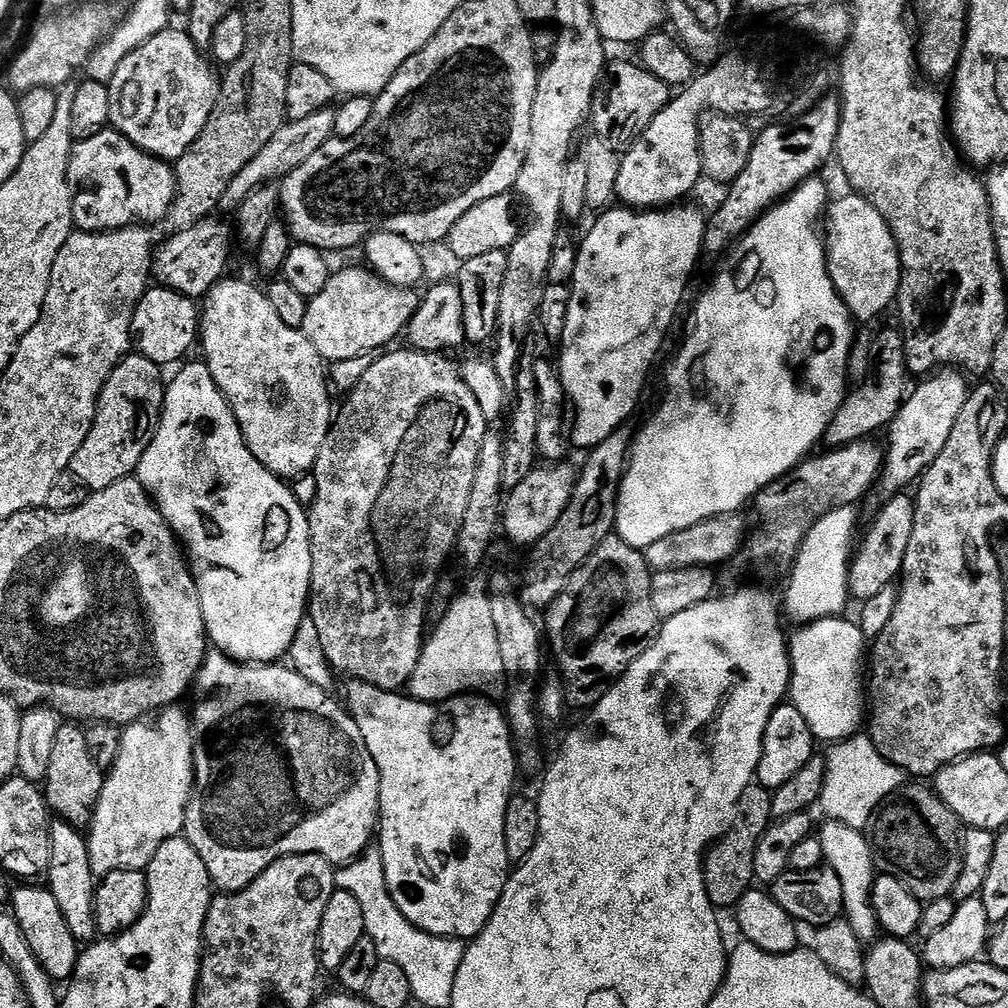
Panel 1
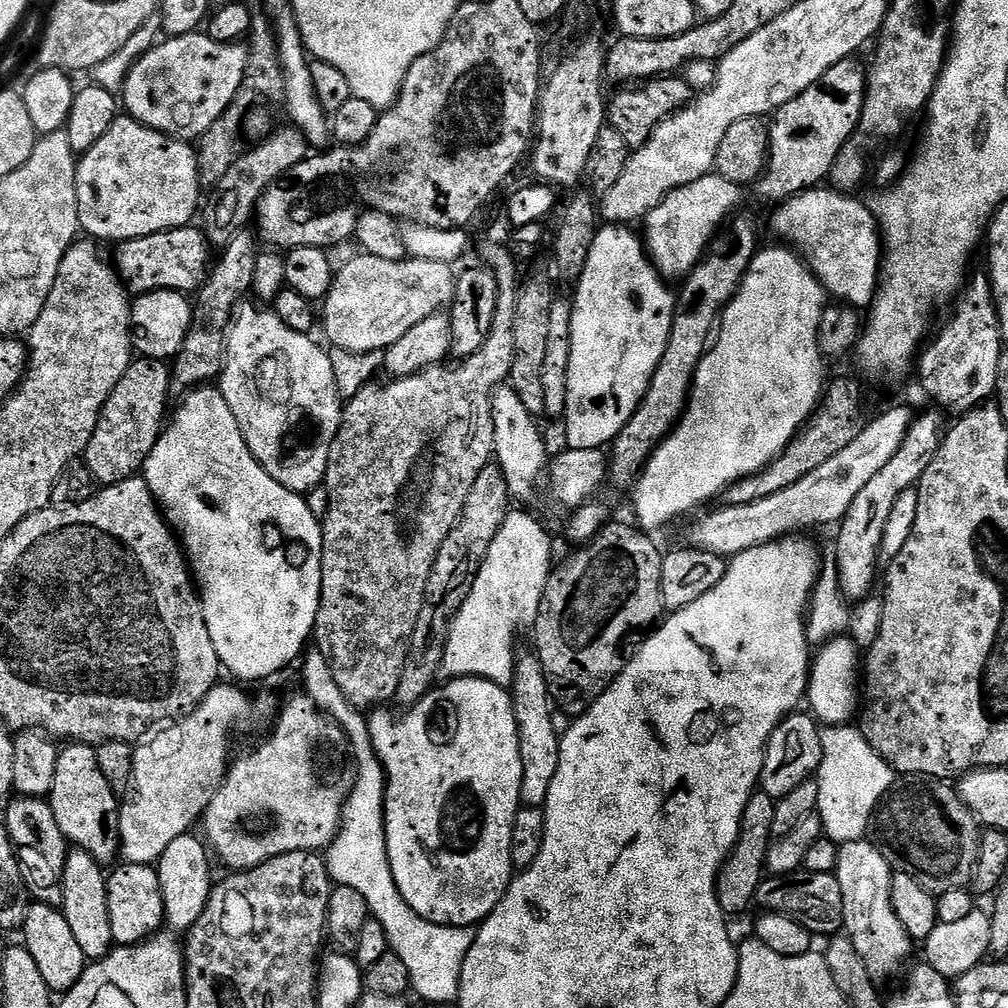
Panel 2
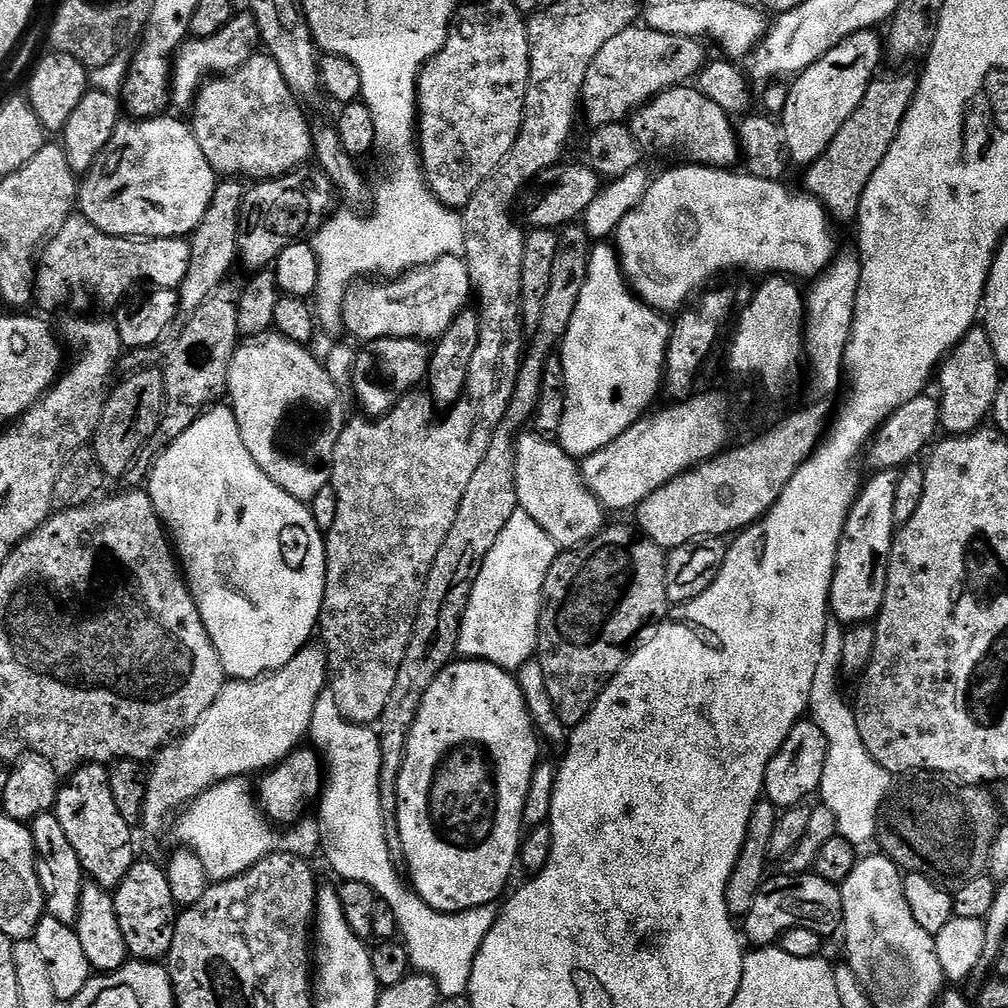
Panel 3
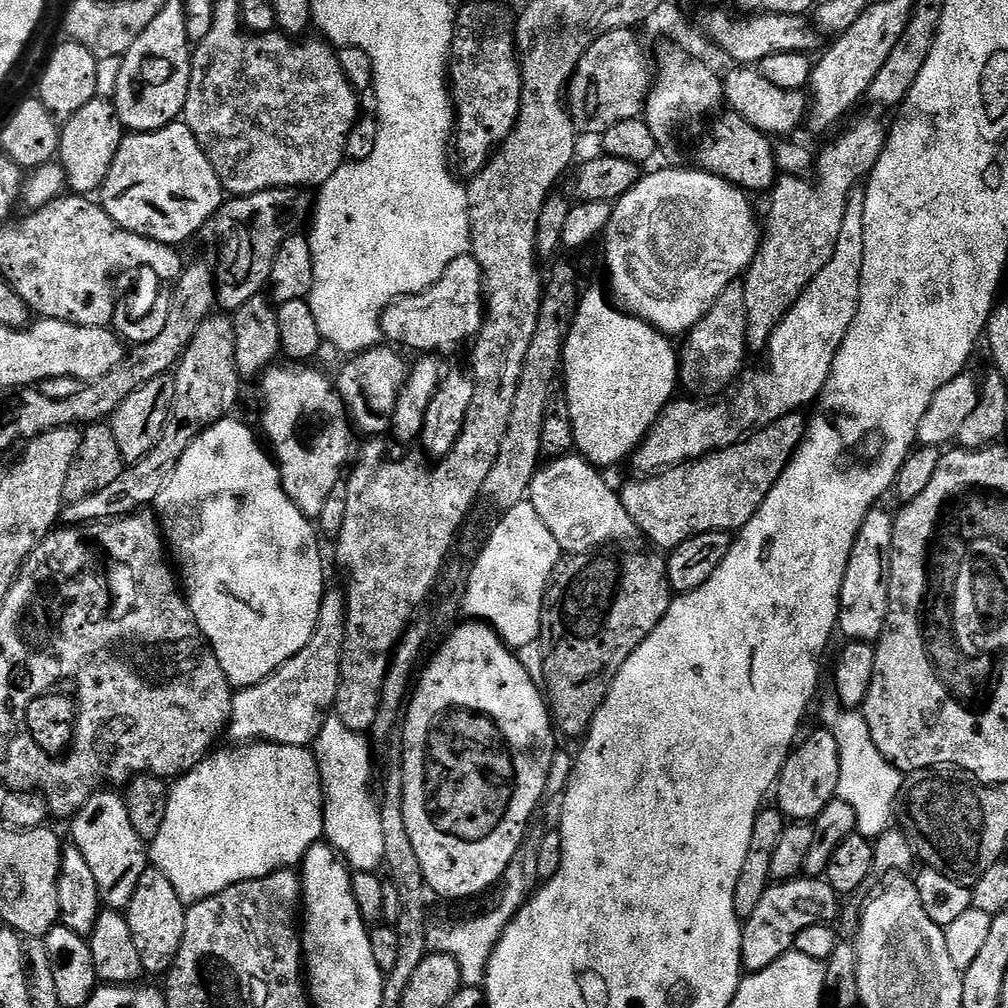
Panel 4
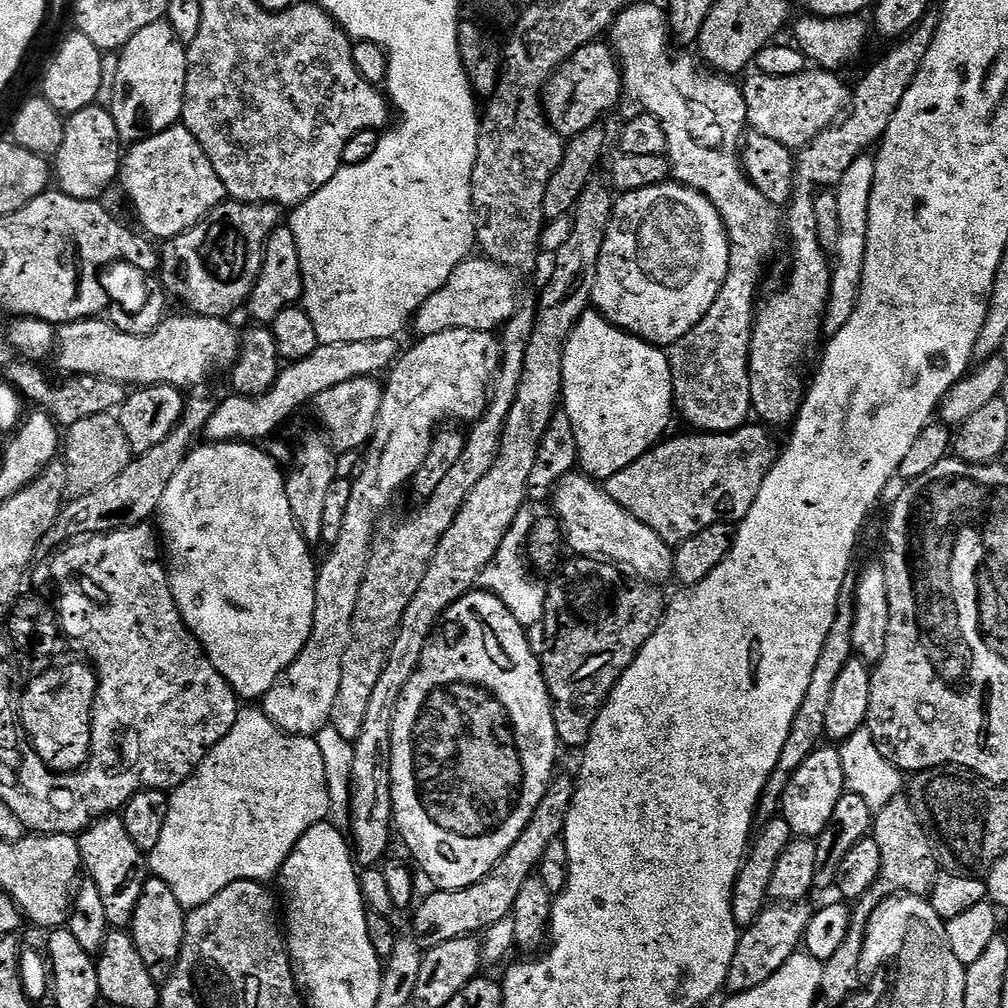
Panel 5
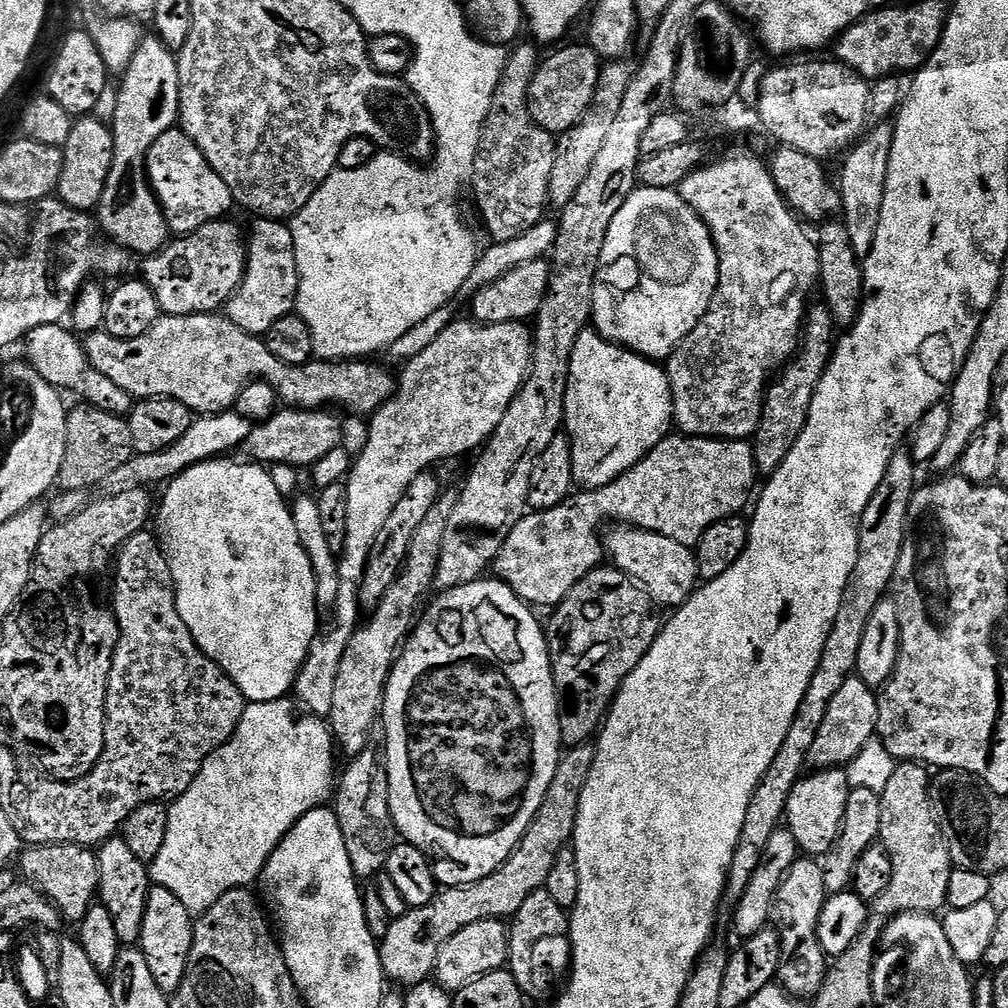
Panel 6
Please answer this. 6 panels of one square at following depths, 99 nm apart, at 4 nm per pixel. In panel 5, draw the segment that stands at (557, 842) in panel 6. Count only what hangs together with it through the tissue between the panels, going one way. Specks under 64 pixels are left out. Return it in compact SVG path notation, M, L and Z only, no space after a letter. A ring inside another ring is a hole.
M557 775L548 785L548 793L534 810L526 830L522 830L514 846L506 850L504 857L496 863L496 867L488 875L462 890L449 892L432 890L421 904L419 901L415 905L416 917L412 920L410 932L421 949L427 950L442 942L450 942L454 938L483 933L490 926L494 926L494 922L502 922L502 918L512 916L522 886L528 878L537 875L542 854L546 854L546 846L550 846L552 840L561 839L564 823L568 817L568 808L575 793L575 779L571 775L569 777Z

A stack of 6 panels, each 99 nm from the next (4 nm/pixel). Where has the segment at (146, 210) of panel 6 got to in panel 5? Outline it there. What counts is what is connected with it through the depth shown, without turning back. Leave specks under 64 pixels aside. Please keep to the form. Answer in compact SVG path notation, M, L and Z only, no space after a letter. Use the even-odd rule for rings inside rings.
M166 22L155 24L154 26L145 26L142 30L138 30L138 34L134 34L134 38L130 38L130 42L126 42L126 46L120 49L119 60L117 62L118 76L114 83L114 98L111 105L112 117L115 125L118 126L118 134L121 141L135 142L145 140L159 132L165 132L167 128L173 127L184 115L184 91L186 90L186 74L188 73L188 53L185 45L180 43L178 37L174 34L174 30Z

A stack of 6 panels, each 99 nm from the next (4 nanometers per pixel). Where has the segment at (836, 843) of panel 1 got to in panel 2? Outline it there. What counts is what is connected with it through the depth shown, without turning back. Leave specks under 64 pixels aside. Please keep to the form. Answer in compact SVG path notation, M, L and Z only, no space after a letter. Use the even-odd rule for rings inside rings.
M867 839L840 845L840 857L834 874L838 878L838 886L842 886L843 931L854 942L854 950L858 950L862 962L866 962L870 978L878 982L890 979L900 967L903 969L913 959L913 938L906 926L898 922L898 914L894 914L890 898L893 871L884 855Z

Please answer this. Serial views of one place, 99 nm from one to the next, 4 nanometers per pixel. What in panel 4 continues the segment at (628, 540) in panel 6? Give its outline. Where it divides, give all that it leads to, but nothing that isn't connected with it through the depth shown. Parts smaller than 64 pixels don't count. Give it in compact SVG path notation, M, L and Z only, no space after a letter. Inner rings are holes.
M578 454L555 457L537 469L529 488L528 502L534 506L565 555L589 555L595 544L628 540L638 532L632 514L622 506L620 493L603 480L601 469Z

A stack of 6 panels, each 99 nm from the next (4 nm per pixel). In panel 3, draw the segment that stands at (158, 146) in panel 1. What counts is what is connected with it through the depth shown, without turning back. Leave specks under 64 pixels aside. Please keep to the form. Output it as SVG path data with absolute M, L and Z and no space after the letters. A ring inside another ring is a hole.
M237 11L232 17L232 21L218 34L210 38L197 40L189 38L180 45L179 52L174 57L172 66L172 86L170 89L170 104L174 109L191 109L196 103L196 94L200 91L205 80L213 74L227 74L238 70L251 56L257 55L261 51L260 26L252 11Z

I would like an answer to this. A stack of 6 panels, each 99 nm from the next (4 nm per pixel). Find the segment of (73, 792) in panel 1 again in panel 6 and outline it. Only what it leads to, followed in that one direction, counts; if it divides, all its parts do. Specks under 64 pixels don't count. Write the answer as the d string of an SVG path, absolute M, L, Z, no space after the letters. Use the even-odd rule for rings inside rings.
M122 838L105 840L99 845L96 852L98 862L98 893L99 903L110 910L110 918L114 921L114 927L118 933L121 945L139 945L142 934L142 918L146 918L146 902L150 887L150 868L143 864L133 852L130 846Z

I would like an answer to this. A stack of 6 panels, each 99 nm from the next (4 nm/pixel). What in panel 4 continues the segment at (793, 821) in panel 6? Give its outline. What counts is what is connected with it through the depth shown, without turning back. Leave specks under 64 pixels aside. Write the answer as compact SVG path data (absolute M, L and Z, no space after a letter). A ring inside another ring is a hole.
M823 726L817 728L817 732L810 733L808 737L805 735L793 747L788 760L782 766L780 777L776 779L775 807L792 822L815 822L818 814L826 810L828 803L837 799L836 791L840 773L838 742L834 742L834 734L827 728Z

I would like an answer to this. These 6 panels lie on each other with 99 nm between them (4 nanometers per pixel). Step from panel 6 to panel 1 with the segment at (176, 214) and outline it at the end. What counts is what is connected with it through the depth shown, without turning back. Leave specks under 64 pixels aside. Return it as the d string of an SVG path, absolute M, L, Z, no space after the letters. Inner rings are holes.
M111 126L73 143L68 181L72 191L72 222L81 232L159 225L176 197L173 165L143 152Z

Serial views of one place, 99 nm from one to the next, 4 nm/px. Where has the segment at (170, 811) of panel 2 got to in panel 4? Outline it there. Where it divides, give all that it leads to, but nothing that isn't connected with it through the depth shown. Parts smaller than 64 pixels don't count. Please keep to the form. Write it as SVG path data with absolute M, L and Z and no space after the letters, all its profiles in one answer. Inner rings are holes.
M325 591L310 642L306 642L306 646L302 646L302 650L273 676L252 688L241 688L233 695L227 735L232 735L236 742L267 742L299 748L311 745L320 733L326 713L336 703L345 638L346 602L343 591Z

